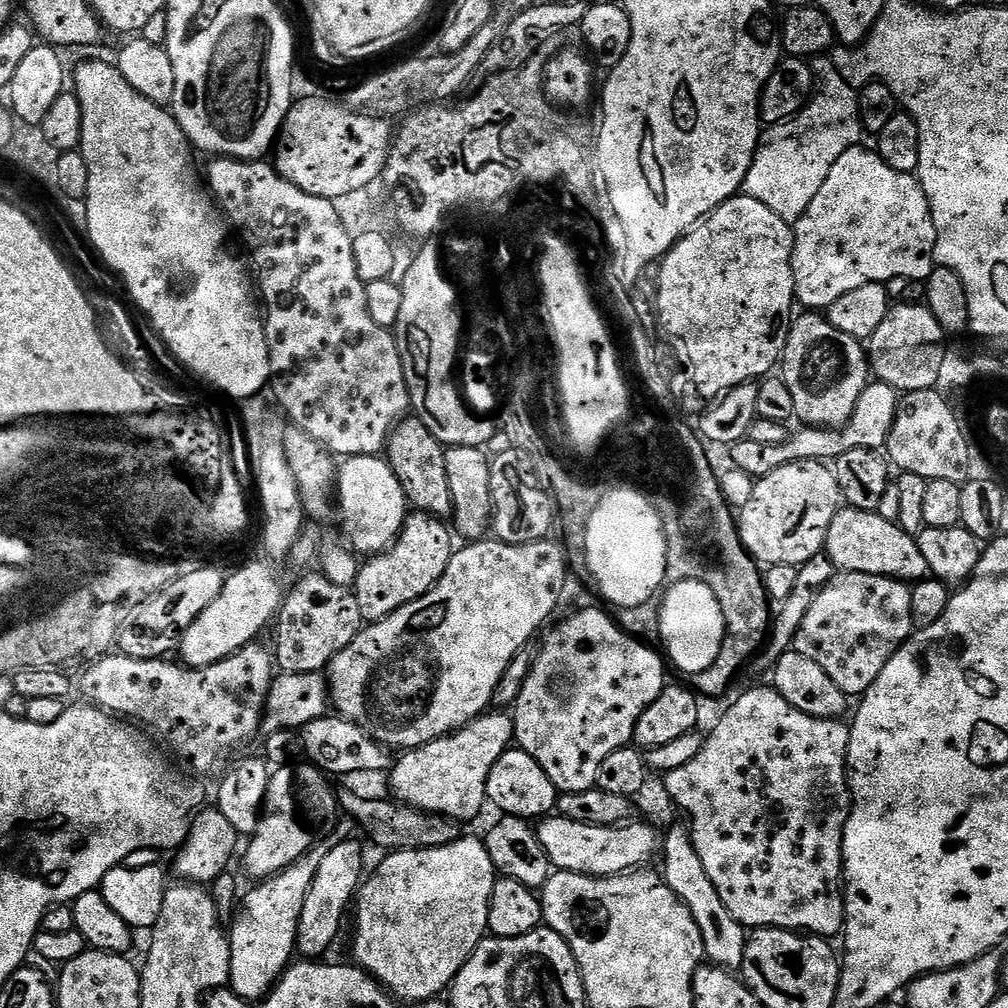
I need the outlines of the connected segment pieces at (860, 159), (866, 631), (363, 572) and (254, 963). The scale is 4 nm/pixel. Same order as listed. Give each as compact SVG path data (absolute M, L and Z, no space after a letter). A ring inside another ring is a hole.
M857 146L846 150L846 154L842 154L842 158L838 158L838 162L834 162L826 182L822 182L822 190L818 190L818 195L814 198L814 202L810 202L806 214L802 214L802 218L797 220L794 225L796 237L794 238L794 250L792 251L792 269L794 270L796 300L799 307L801 304L801 309L826 310L834 302L838 302L838 298L842 298L842 294L850 294L850 290L858 290L858 286L884 284L885 281L892 278L927 281L928 275L932 273L936 231L934 230L934 218L930 214L930 202L926 202L926 194L922 190L920 181L916 179L913 173L890 170L890 166L886 166L886 162L882 162L882 158L876 151L871 147L864 147Z
M837 571L810 602L794 641L794 650L818 662L849 698L859 698L874 686L890 658L908 641L914 629L910 614L911 587L890 576Z
M413 511L405 520L396 543L361 563L354 591L358 610L362 610L366 622L394 614L394 610L422 598L440 581L454 551L453 533L450 528L448 533L444 524L447 523L441 517Z
M344 816L339 820L321 844L320 841L313 843L305 856L283 868L277 876L259 881L252 886L256 888L250 889L245 896L243 893L230 921L228 932L230 946L228 984L235 996L241 996L249 1002L263 1001L277 980L283 976L285 968L289 967L293 959L291 956L296 952L298 918L302 914L302 904L310 894L310 886L314 882L314 876L318 874L318 866L322 866L322 858L326 858L326 854L330 854L334 846L340 846L343 841L353 839L357 833L357 826L352 819Z

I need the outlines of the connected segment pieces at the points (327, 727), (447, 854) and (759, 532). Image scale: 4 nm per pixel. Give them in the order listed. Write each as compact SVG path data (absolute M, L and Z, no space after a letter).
M338 714L314 718L306 727L299 729L298 735L304 747L307 763L320 769L329 777L352 776L355 772L384 772L393 767L394 760L389 749L379 744L369 732L365 732L354 722L343 720Z
M465 835L459 840L450 842L446 846L437 848L406 848L392 850L388 856L372 872L372 877L365 879L358 889L358 895L354 900L354 912L356 908L356 937L352 940L352 952L355 963L363 968L381 988L387 990L395 999L405 1005L418 1006L427 1000L435 1000L443 997L456 981L456 976L466 966L468 959L474 954L474 950L486 938L488 932L488 915L490 914L490 894L494 890L498 873L494 862L490 862L490 854L486 850L483 839Z
M818 460L790 462L770 474L759 477L750 502L739 509L738 527L744 549L764 566L804 564L825 551L826 534L834 514L842 507L835 471Z

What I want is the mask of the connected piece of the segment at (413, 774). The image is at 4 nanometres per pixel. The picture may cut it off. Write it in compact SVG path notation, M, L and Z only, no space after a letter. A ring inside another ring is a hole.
M492 710L476 717L465 728L458 728L447 736L424 744L421 748L409 748L401 760L391 769L392 792L399 803L416 808L419 812L433 812L450 820L472 820L486 808L488 791L486 782L494 762L502 758L514 740L514 720L500 710Z

